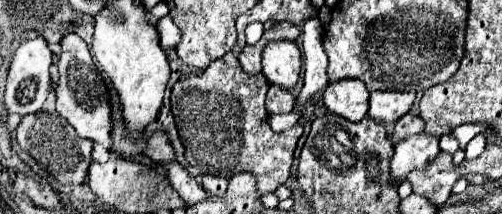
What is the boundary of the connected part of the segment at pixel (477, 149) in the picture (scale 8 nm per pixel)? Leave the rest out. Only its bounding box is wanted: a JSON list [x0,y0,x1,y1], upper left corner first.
[466,134,486,160]

